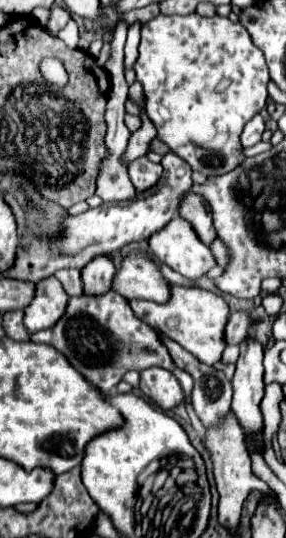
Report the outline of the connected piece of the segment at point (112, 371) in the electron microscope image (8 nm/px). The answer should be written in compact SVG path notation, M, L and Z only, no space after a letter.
M109 291L99 297L87 297L87 295L71 297L67 311L57 321L57 325L33 333L31 341L47 343L59 349L69 359L69 363L103 395L107 395L113 387L117 387L125 371L129 369L141 371L143 367L153 367L153 365L169 369L179 379L185 397L189 397L193 389L193 379L189 377L189 373L185 373L173 363L165 345L157 339L155 331L145 321L137 319L137 315L133 315L129 301L117 295L115 291Z

